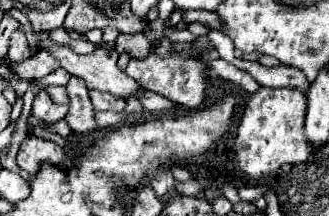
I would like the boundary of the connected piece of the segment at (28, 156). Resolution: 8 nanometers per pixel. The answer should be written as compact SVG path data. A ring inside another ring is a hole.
M35 134L25 136L25 140L19 146L17 152L17 164L21 170L27 170L29 174L35 174L39 170L41 162L51 162L51 164L59 164L59 166L67 166L65 158L65 150L45 138L39 138Z

